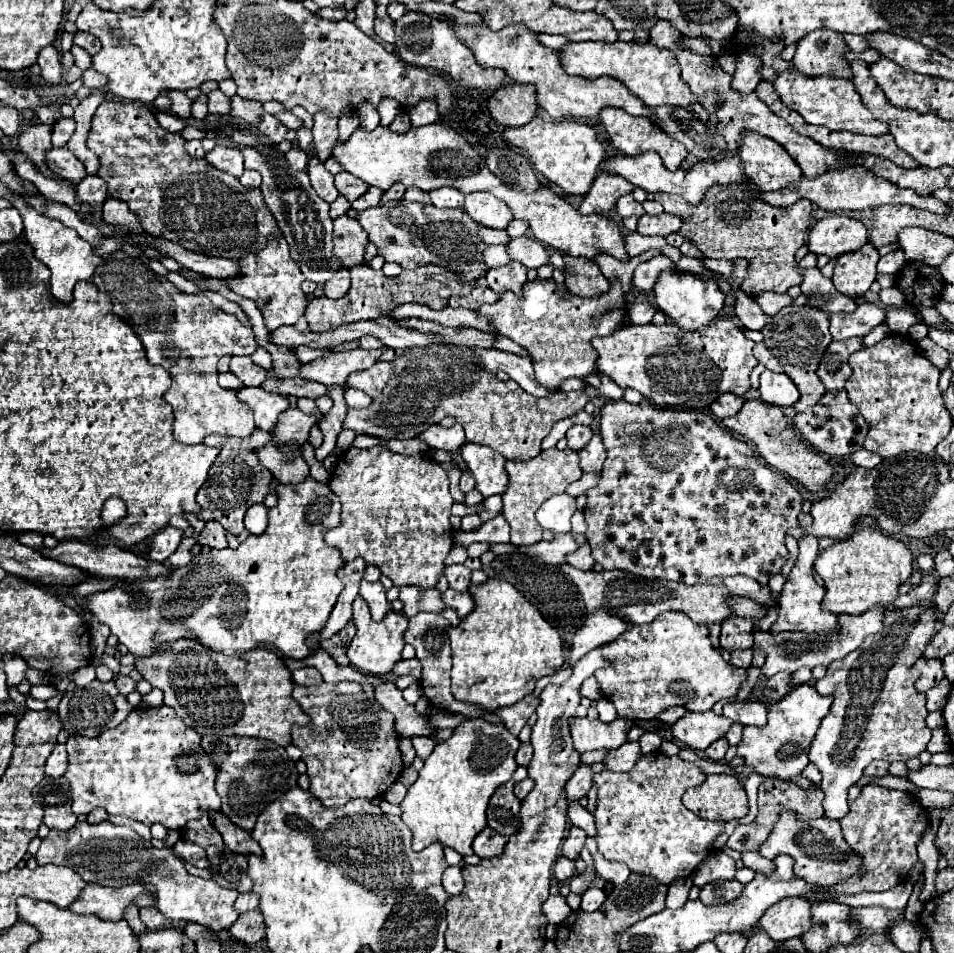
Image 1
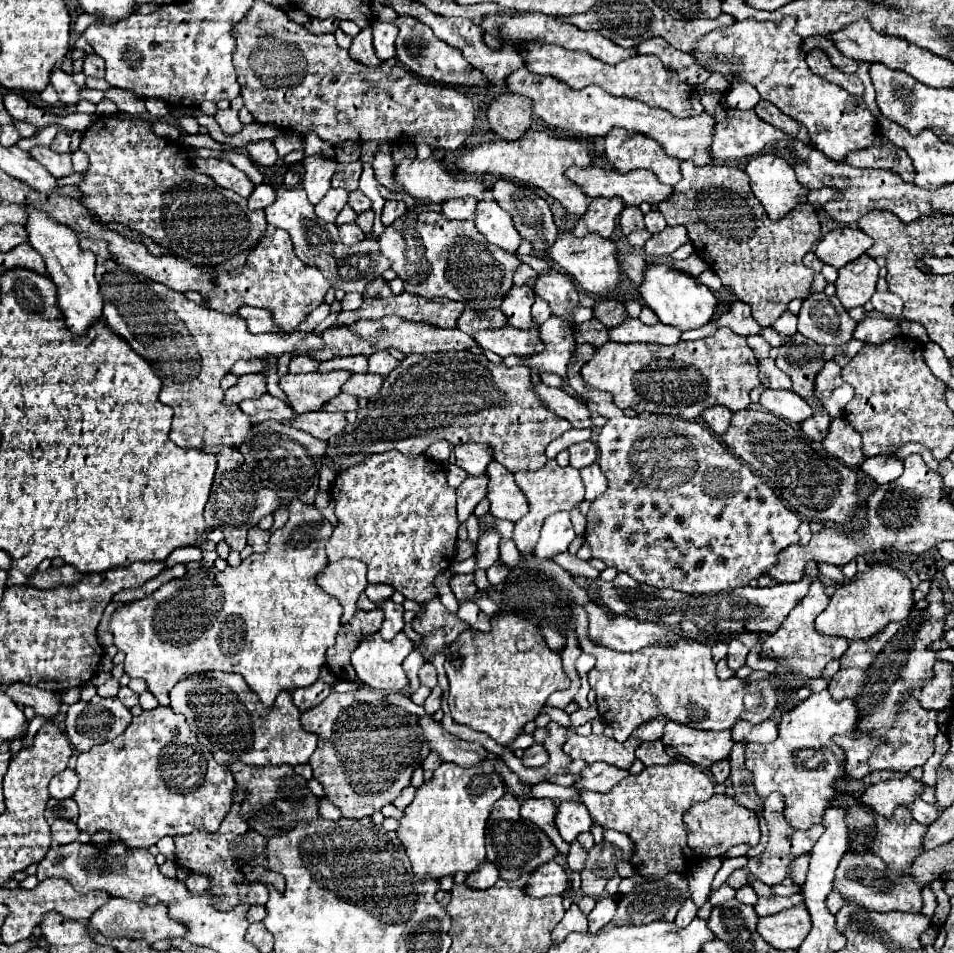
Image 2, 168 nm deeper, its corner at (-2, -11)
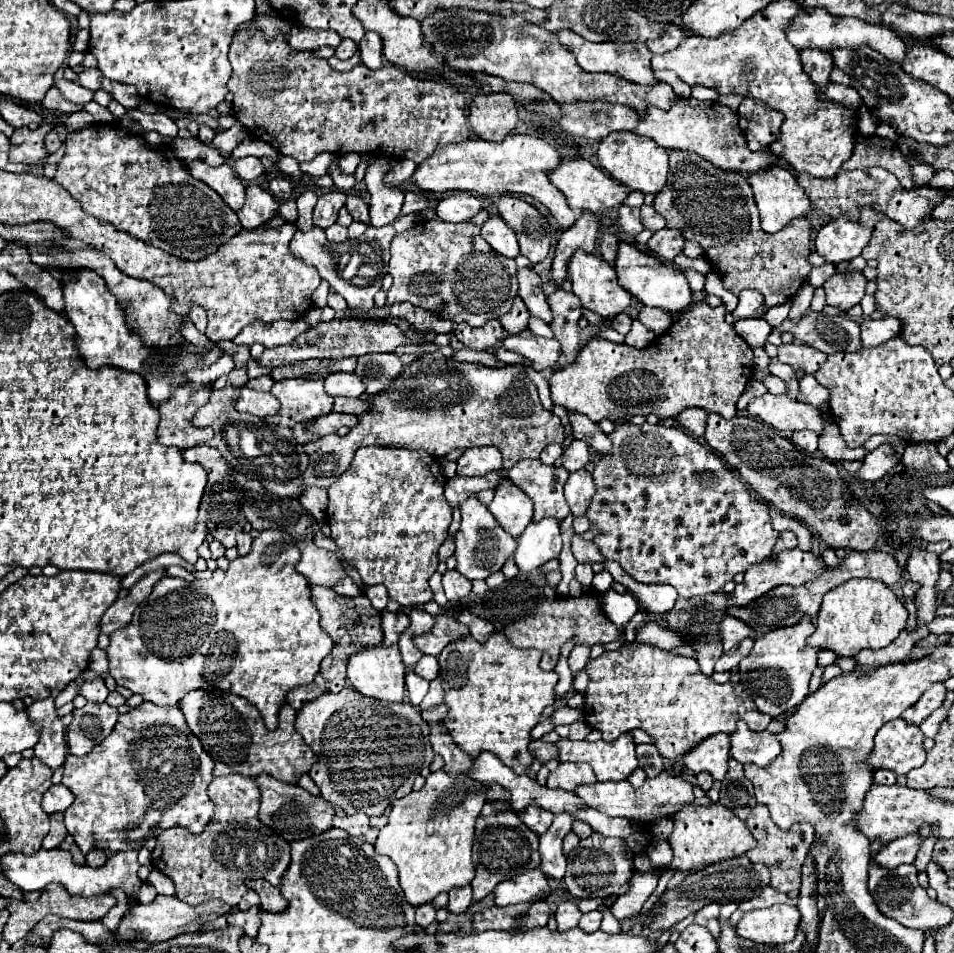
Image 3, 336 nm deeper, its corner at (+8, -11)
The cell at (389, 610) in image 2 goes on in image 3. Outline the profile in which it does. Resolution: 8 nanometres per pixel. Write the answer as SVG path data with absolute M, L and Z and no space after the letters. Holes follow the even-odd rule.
M387 609L381 611L381 629L383 629L383 645L393 645L409 625L409 617L403 613L403 623L399 623L399 615Z

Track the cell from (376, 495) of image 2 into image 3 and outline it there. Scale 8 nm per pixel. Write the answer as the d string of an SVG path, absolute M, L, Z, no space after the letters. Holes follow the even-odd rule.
M361 447L351 467L329 487L327 521L331 539L341 549L343 559L357 569L365 585L385 585L389 597L403 607L421 605L433 599L429 577L437 571L437 549L447 539L451 509L443 497L445 475L437 457L425 451L403 451L397 447Z

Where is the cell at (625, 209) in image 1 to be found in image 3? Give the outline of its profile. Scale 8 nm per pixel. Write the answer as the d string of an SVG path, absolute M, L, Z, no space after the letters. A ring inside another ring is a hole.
M621 205L619 207L619 225L625 233L629 235L637 235L639 231L643 231L641 219L639 219L639 209L637 207L629 207L629 205Z

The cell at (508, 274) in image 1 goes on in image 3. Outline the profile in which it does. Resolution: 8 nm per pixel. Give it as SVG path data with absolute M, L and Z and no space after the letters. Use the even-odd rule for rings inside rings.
M515 297L511 309L509 309L505 315L499 317L503 329L505 329L507 333L511 333L511 335L515 335L515 333L527 329L527 319L529 319L529 311L527 311L523 299L519 299L519 297Z

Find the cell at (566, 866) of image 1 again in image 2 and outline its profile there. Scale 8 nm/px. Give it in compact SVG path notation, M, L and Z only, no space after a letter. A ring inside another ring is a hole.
M549 861L541 865L537 871L533 871L525 889L529 897L541 899L547 895L563 895L567 891L567 885L569 885L569 879L565 869L555 861Z

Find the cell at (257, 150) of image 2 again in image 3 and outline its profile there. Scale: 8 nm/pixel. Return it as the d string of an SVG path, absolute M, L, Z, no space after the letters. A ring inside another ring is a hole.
M243 157L235 161L235 173L243 179L243 181L253 181L263 173L263 165L261 159L257 157Z

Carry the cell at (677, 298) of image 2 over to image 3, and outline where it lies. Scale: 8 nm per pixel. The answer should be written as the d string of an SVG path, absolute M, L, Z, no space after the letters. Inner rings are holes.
M627 243L619 245L619 255L615 259L615 271L617 271L619 283L647 307L659 307L671 315L677 315L689 309L693 303L693 293L681 269L669 267L661 263L657 257L635 249L633 245L627 245Z

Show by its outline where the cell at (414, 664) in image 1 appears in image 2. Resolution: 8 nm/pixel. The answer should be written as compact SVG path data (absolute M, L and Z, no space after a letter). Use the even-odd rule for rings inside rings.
M425 663L419 671L419 679L421 679L421 685L427 685L427 687L435 687L437 685L437 671L431 663Z

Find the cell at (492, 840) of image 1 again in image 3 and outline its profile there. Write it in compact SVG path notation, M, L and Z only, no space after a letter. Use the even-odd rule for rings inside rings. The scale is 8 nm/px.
M467 885L467 887L455 887L449 891L449 905L447 909L451 913L459 913L459 911L465 911L473 901L473 887Z

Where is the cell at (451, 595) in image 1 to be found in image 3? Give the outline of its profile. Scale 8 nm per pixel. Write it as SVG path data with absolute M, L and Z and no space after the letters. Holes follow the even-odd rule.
M461 611L461 613L459 613L459 617L457 617L457 621L459 621L459 623L463 623L465 627L469 627L471 637L475 637L479 643L485 643L485 641L487 641L487 637L489 637L489 633L491 633L491 631L495 631L495 629L493 629L493 625L491 625L491 621L481 619L481 617L477 617L477 615L469 613L469 611Z

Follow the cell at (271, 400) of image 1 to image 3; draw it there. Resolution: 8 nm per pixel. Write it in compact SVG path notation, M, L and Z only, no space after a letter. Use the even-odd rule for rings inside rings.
M241 387L241 397L235 403L237 411L251 413L255 417L269 417L279 411L279 399L273 393L253 391L249 387Z

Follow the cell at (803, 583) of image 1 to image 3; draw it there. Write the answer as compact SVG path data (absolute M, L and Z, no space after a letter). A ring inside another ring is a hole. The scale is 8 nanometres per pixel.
M803 615L803 619L791 627L769 631L767 635L755 639L755 645L747 657L739 663L741 683L751 693L755 705L759 711L777 717L791 713L801 705L805 695L809 693L809 681L813 675L813 669L817 667L817 653L819 649L813 649L807 645L807 637L813 635L815 623L813 617Z

